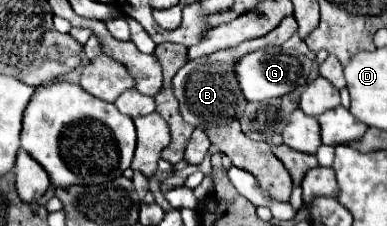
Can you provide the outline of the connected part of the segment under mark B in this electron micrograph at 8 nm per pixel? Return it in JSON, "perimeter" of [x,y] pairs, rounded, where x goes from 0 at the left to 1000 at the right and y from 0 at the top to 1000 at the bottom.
{"perimeter":[[[742,75],[731,84],[731,102],[721,102],[721,119],[711,119],[711,137],[690,146],[685,164],[669,173],[649,173],[633,181],[612,208],[597,217],[576,217],[561,226],[540,252],[514,252],[488,270],[473,305],[463,305],[463,323],[452,332],[452,420],[463,438],[463,473],[468,473],[468,509],[483,544],[494,544],[509,571],[525,571],[540,606],[540,624],[576,677],[587,686],[607,739],[643,757],[674,819],[680,845],[690,845],[705,881],[716,889],[747,889],[752,863],[752,783],[747,757],[731,739],[731,721],[700,677],[700,642],[680,624],[649,624],[643,606],[628,597],[623,562],[618,562],[618,509],[628,500],[638,447],[628,438],[612,358],[607,358],[607,323],[602,323],[602,261],[674,217],[674,208],[705,208],[705,199],[731,199],[757,146],[767,137],[767,93],[762,75]]]}

